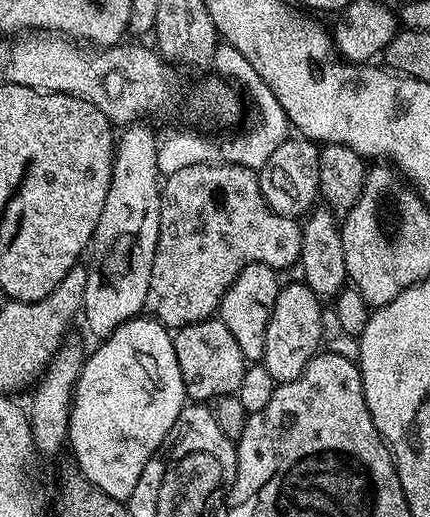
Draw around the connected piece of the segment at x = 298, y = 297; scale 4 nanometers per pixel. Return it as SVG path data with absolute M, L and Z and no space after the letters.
M295 280L281 287L276 296L276 304L272 308L272 316L268 320L268 332L264 340L264 356L261 365L268 368L272 380L276 384L291 382L304 372L315 354L319 353L322 342L322 306L323 303L308 288L306 283Z

